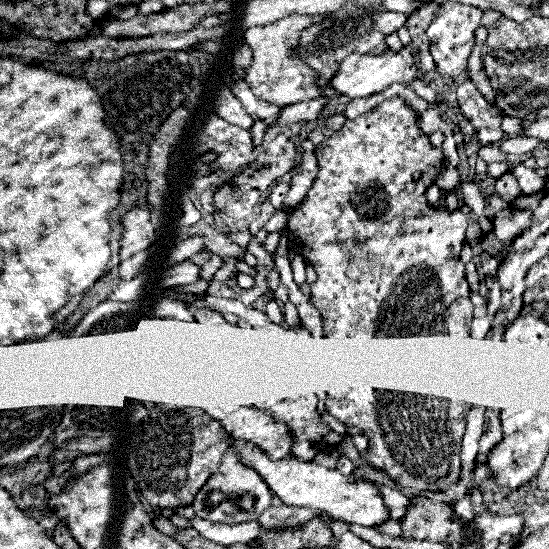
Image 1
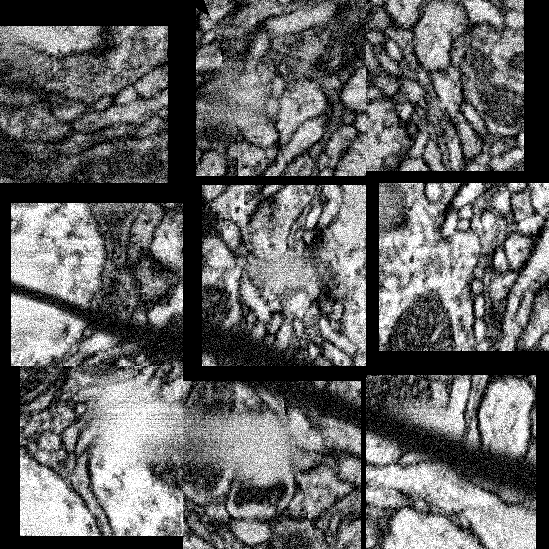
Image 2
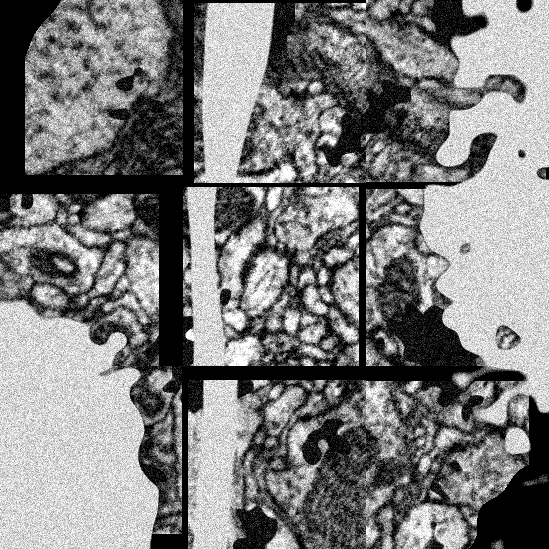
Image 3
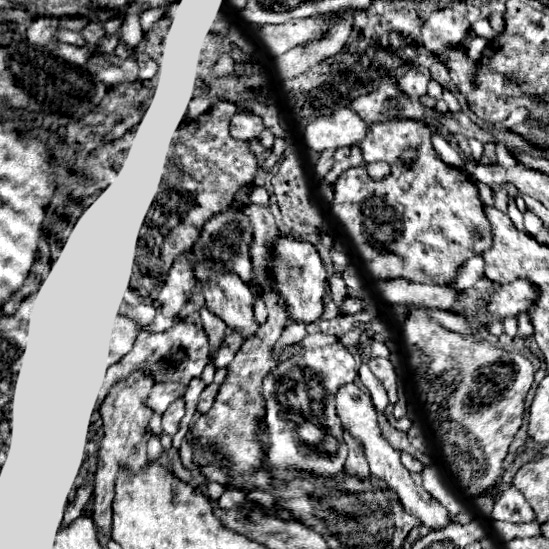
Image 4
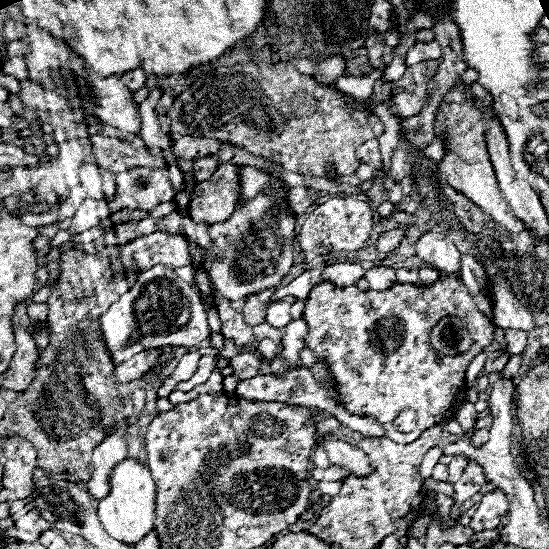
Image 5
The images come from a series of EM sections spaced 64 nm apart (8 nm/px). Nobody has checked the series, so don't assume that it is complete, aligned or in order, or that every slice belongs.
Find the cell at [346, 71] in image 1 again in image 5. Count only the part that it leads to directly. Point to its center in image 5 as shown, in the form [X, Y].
[438, 251]

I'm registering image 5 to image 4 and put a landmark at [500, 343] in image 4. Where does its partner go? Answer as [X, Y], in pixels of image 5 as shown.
[314, 472]

